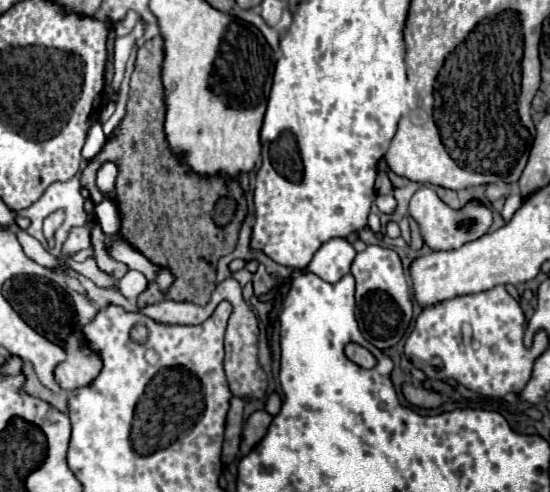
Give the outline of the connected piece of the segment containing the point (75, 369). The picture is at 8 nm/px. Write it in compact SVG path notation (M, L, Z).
M79 327L77 335L65 335L65 347L69 347L69 355L55 367L55 381L67 391L89 385L101 371L101 359L89 351L89 345L81 339Z

